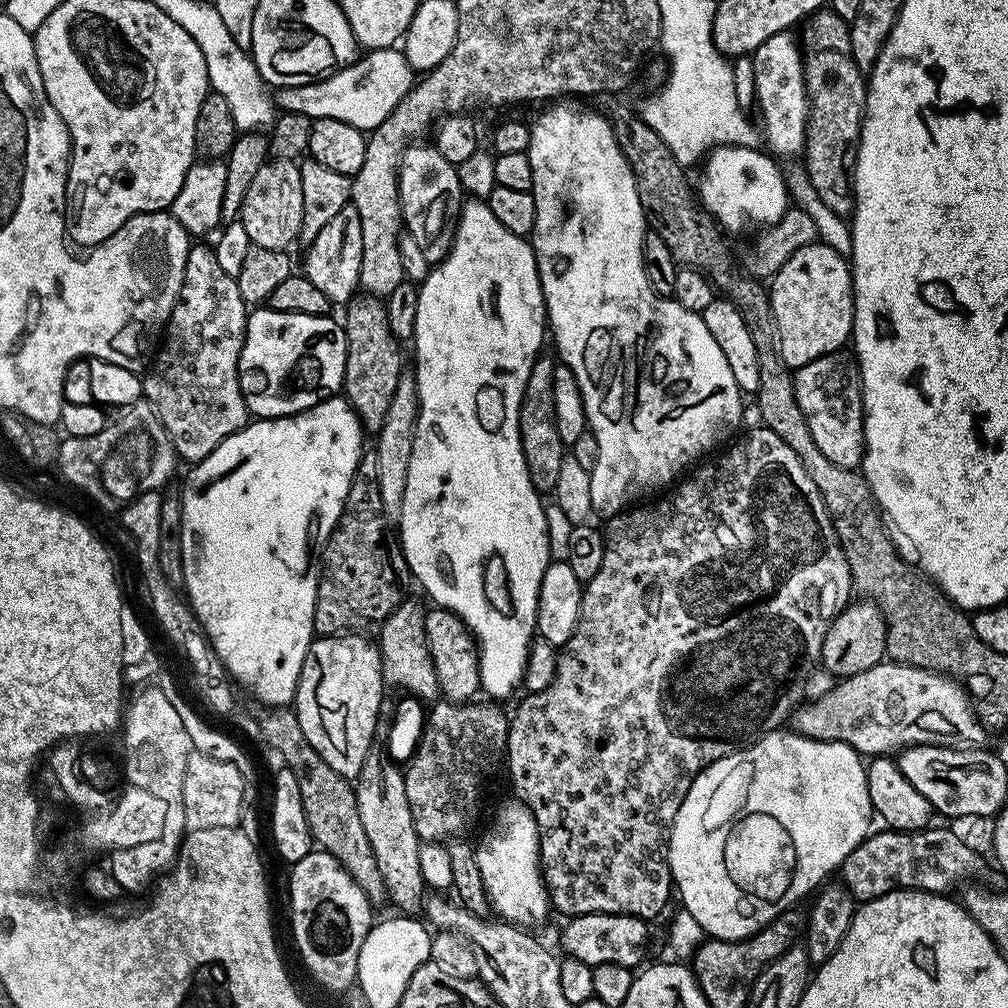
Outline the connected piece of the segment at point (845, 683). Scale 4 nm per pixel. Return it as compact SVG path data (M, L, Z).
M881 662L865 672L843 677L824 697L801 703L792 713L790 724L806 738L848 744L864 758L896 754L915 744L943 748L974 748L985 743L986 735L984 725L972 709L972 701L968 699L967 691L953 677L943 672L931 672L925 668L895 662Z

